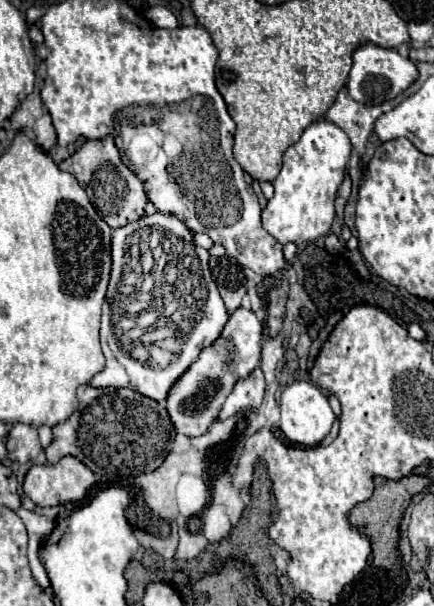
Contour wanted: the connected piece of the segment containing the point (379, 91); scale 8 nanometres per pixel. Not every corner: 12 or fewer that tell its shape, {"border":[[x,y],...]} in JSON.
{"border":[[364,43],[352,53],[356,101],[394,99],[418,77],[396,49]]}

